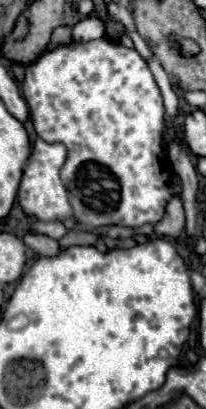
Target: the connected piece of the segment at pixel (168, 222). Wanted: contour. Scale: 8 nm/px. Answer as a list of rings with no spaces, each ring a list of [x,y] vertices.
[[[172,198],[164,218],[154,226],[154,234],[156,236],[166,236],[166,238],[178,238],[184,230],[186,218],[184,218],[184,208],[182,208],[182,200],[180,198]]]

